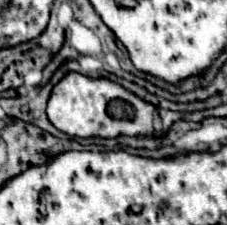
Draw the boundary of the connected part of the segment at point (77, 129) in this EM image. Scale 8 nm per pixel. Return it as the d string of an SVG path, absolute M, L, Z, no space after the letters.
M68 73L54 89L48 101L50 123L70 137L154 137L154 105L138 99L124 87L108 79L88 79L80 73Z

